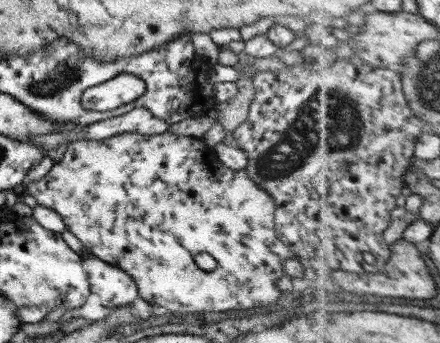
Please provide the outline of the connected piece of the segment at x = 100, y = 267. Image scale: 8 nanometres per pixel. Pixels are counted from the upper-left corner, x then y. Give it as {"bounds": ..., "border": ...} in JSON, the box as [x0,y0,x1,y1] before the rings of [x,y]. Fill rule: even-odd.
{"bounds":[80,250,137,308],"border":[[[87,250],[80,253],[89,292],[98,295],[102,306],[115,308],[132,303],[137,296],[134,280],[126,272],[110,265]]]}

